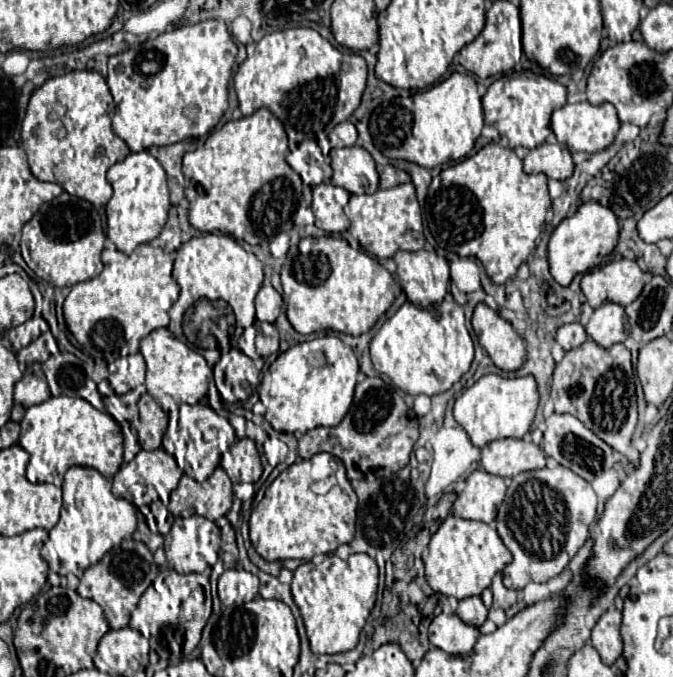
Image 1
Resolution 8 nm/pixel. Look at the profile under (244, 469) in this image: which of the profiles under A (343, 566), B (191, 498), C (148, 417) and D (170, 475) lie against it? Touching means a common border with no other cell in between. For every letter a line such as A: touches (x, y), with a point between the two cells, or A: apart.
A: apart
B: touches (226, 474)
C: apart
D: apart

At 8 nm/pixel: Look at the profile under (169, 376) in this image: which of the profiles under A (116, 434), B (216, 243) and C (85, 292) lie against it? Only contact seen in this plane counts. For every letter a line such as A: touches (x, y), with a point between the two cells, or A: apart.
A: apart
B: touches (171, 332)
C: touches (148, 334)

